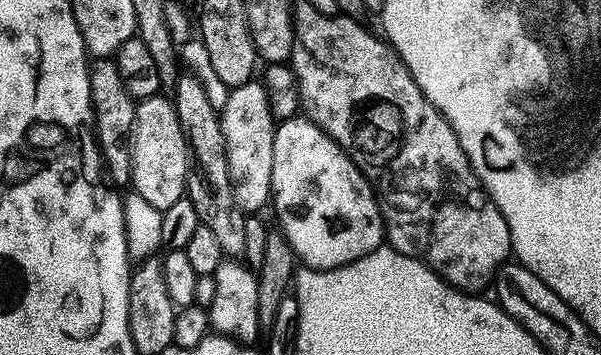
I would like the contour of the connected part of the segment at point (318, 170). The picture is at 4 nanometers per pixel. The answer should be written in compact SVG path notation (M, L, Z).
M307 116L285 118L274 136L274 168L272 169L274 206L280 216L279 226L297 259L310 270L333 270L350 264L377 250L386 242L386 223L376 191L368 177L352 163L343 150L321 126Z

